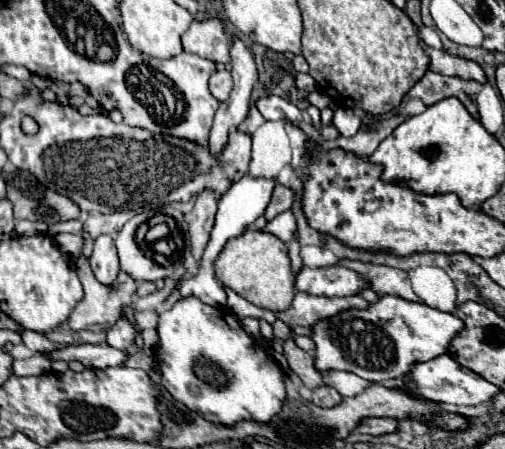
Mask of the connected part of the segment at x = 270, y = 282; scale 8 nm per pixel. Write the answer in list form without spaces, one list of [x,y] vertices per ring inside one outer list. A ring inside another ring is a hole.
[[[246,231],[240,239],[232,239],[228,247],[220,253],[220,259],[214,263],[216,277],[224,287],[232,289],[252,305],[270,311],[286,311],[294,297],[294,275],[288,263],[288,249],[272,233],[264,231]]]

